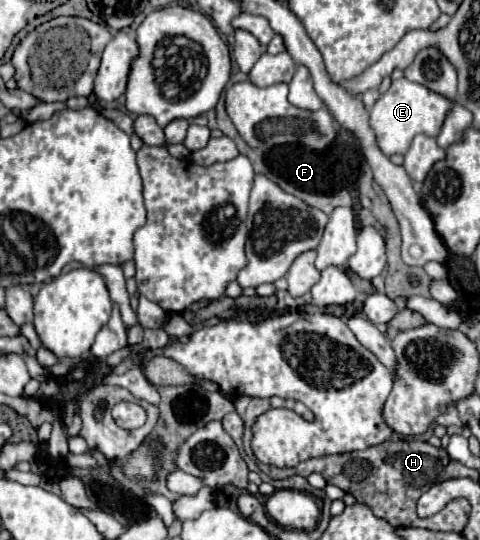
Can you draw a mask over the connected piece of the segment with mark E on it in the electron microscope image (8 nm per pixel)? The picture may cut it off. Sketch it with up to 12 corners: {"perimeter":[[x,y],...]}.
{"perimeter":[[402,77],[370,109],[388,157],[436,137],[452,103]]}

